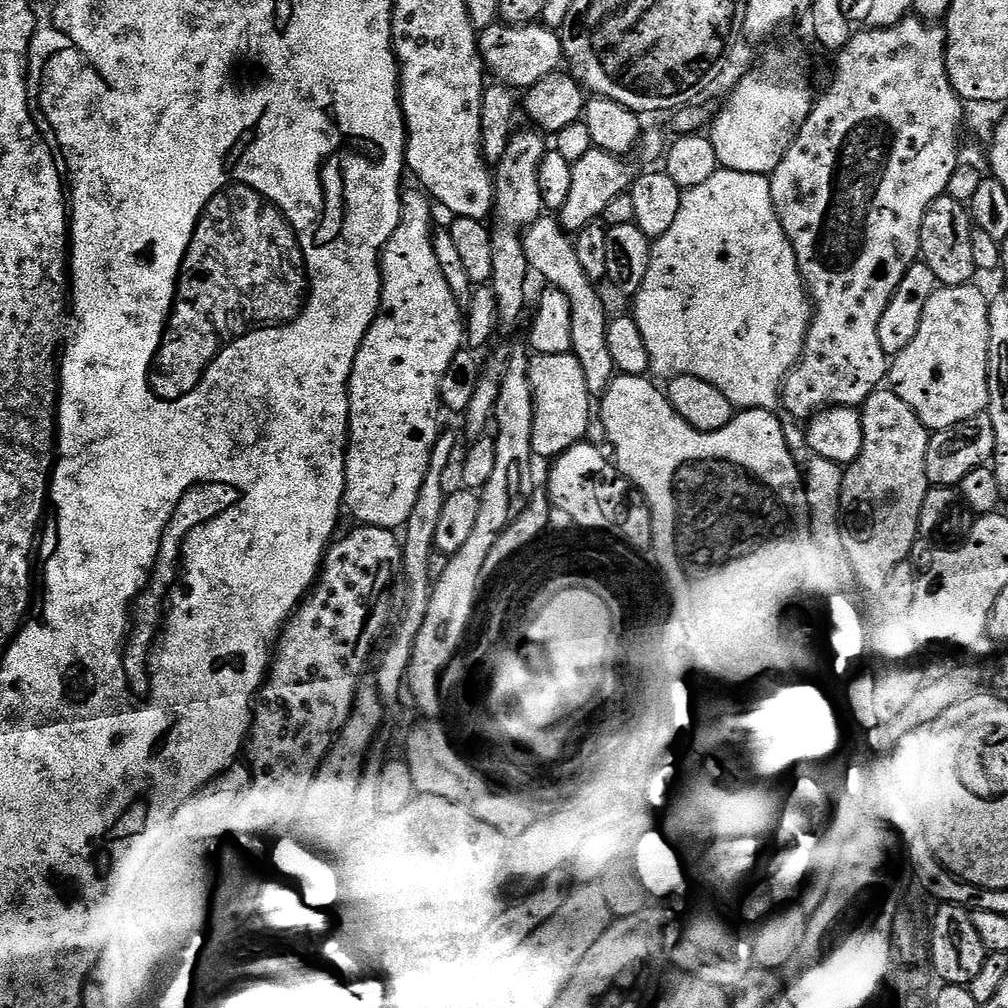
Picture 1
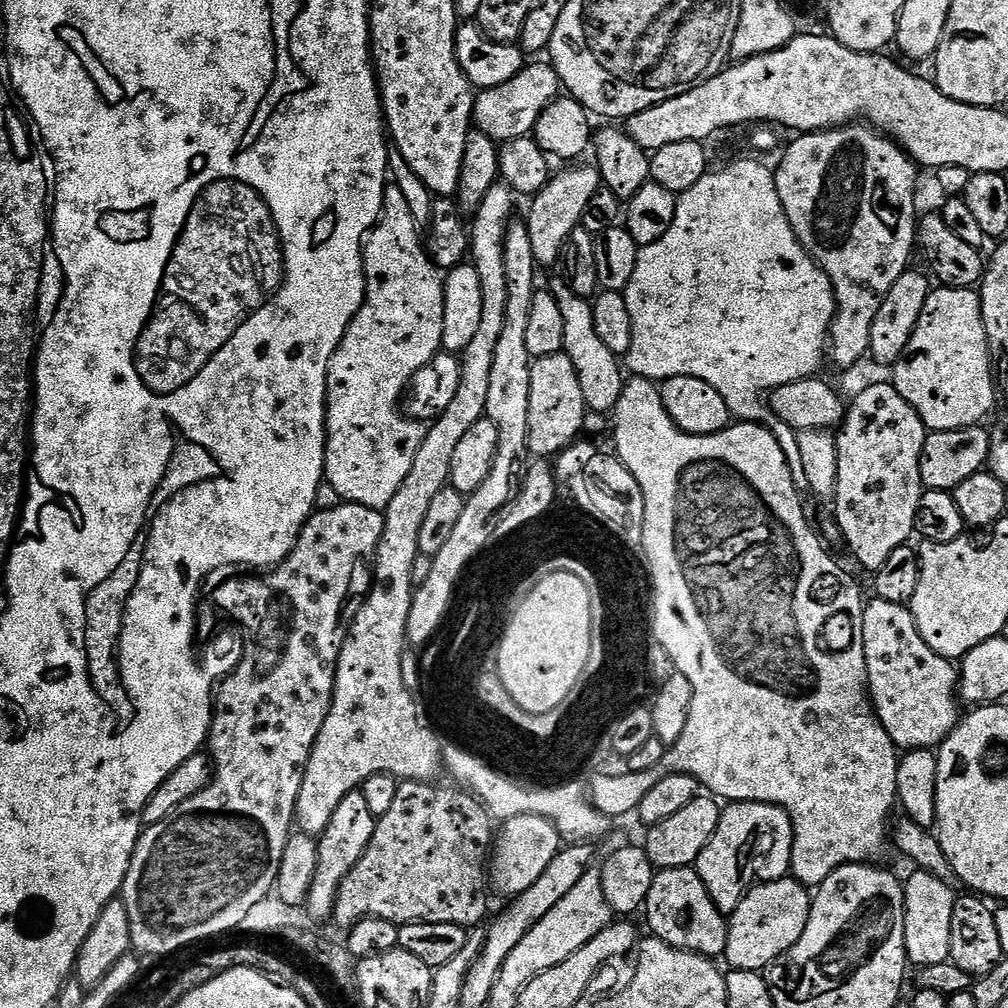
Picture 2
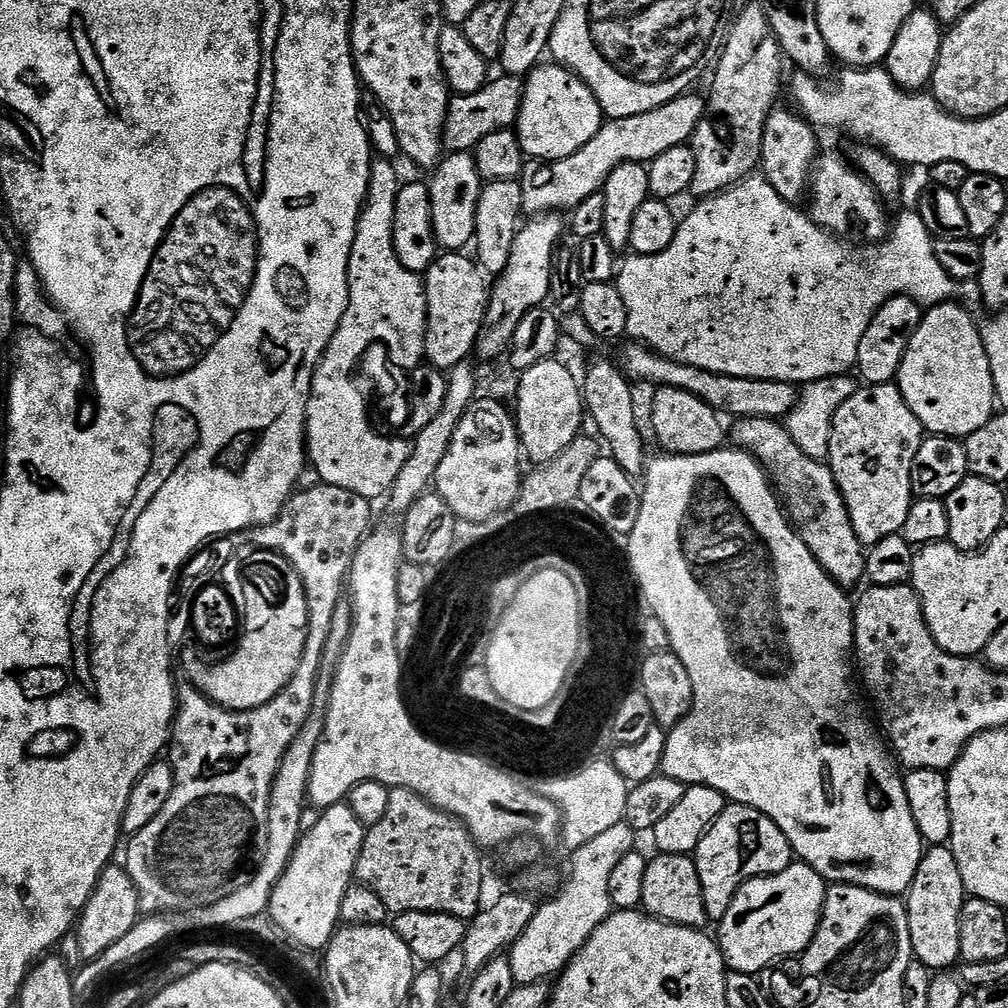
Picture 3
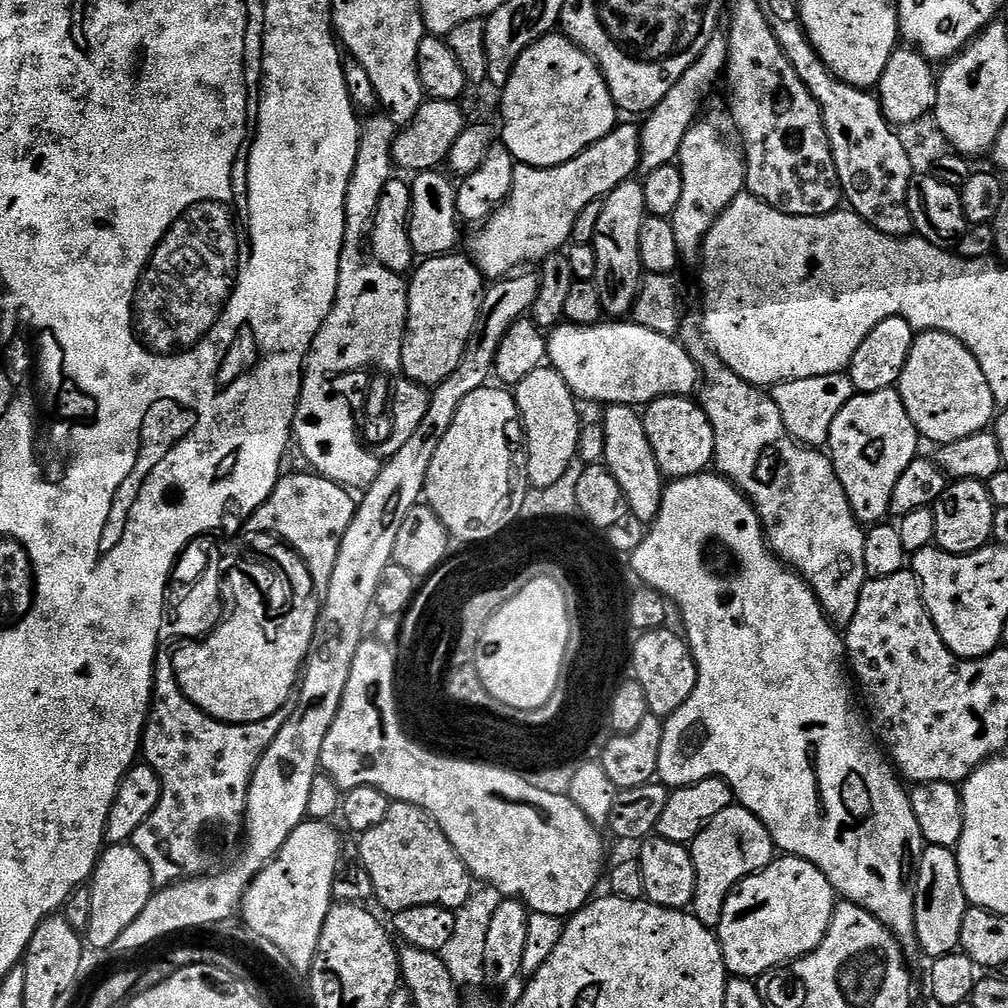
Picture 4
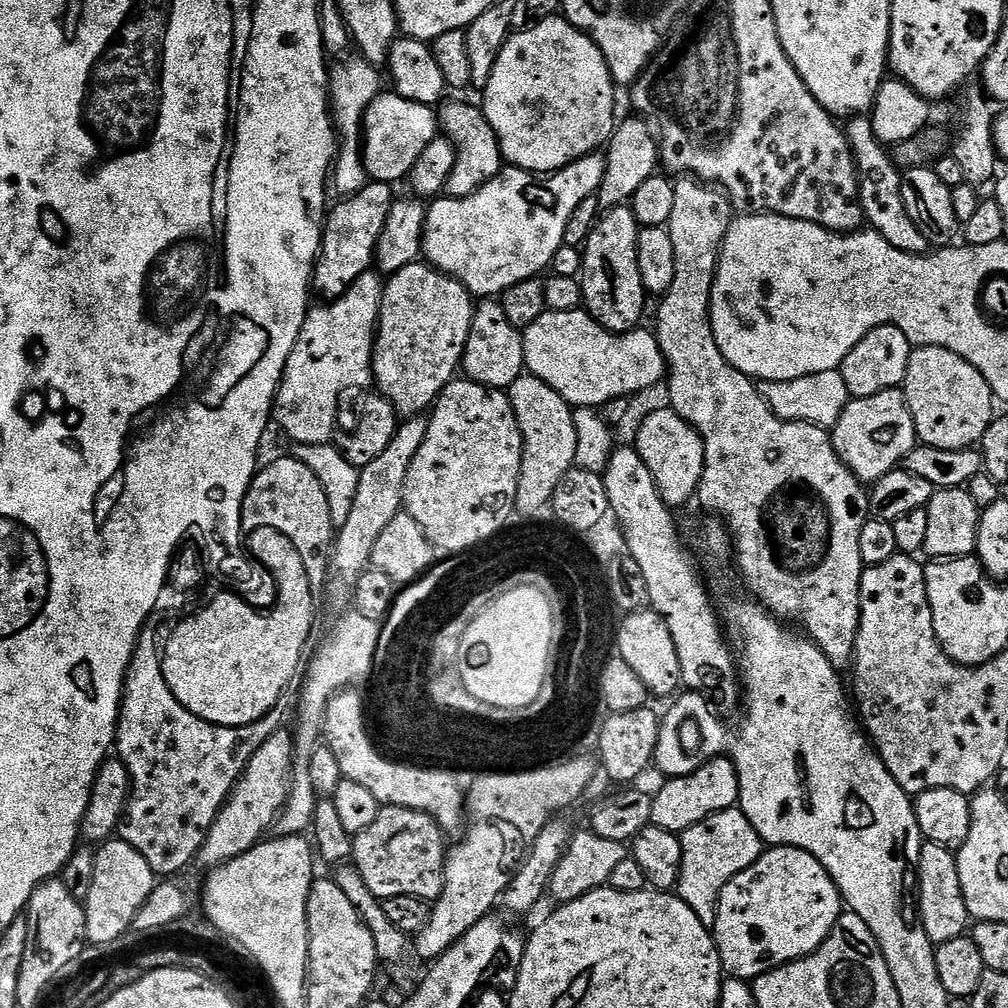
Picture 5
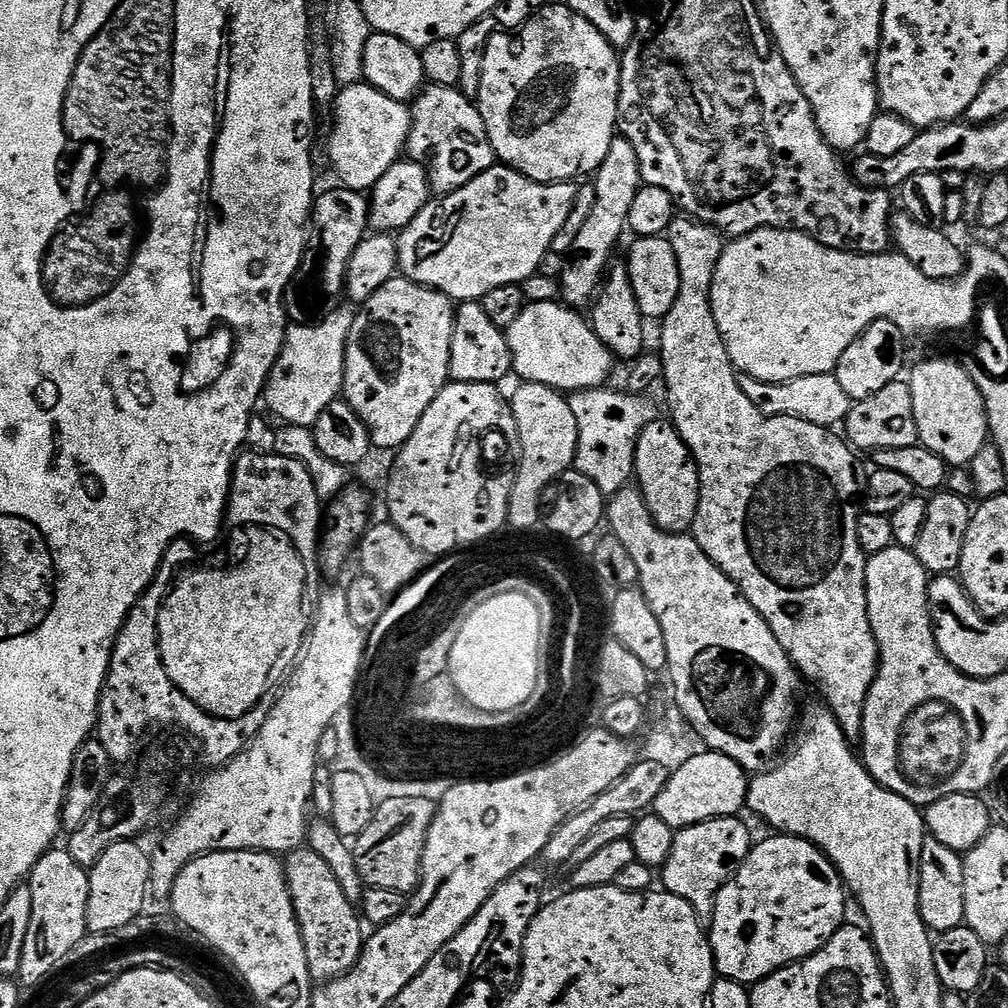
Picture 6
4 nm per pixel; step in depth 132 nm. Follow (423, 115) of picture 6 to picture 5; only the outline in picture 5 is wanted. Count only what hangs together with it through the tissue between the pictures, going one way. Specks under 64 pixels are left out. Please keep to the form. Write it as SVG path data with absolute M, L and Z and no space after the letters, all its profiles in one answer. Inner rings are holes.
M447 104L439 109L438 124L443 135L456 148L456 162L448 179L446 192L449 197L469 196L499 174L502 157L498 138L479 107L471 108L468 104Z

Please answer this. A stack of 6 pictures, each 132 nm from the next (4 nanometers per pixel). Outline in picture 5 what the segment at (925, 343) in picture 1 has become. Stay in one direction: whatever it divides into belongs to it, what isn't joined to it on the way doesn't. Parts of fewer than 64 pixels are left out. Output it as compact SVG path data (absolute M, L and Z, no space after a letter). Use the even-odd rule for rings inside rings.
M938 346L913 347L902 391L914 418L920 444L942 450L970 448L979 445L992 425L992 387L974 366L970 366L970 362L966 362L966 358L958 358L958 354L950 354L950 350Z

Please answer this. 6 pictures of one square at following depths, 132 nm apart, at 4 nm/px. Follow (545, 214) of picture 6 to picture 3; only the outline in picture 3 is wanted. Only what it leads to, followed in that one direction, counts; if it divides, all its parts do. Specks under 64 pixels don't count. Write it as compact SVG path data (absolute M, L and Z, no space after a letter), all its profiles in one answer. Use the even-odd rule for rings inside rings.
M692 95L677 96L669 104L658 106L646 114L634 114L621 120L608 120L600 125L594 138L590 138L590 142L586 142L572 156L541 164L529 163L519 177L525 213L543 214L576 208L590 194L603 189L608 181L608 175L619 164L651 162L658 154L678 144L688 144L700 117L706 111L705 101Z

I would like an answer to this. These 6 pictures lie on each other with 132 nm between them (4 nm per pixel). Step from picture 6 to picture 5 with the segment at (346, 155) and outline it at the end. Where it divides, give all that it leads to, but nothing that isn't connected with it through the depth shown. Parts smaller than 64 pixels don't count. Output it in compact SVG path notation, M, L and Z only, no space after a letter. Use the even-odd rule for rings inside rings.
M385 91L369 106L364 116L364 165L369 177L390 185L395 185L403 176L404 179L411 177L412 167L437 136L438 112L433 105L410 102L397 96L395 91Z

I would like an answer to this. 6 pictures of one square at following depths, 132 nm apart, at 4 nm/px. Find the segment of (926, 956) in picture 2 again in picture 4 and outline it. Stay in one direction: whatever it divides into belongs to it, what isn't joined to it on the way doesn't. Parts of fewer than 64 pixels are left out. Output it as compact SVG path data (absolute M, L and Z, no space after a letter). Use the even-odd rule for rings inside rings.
M927 845L918 857L916 871L916 943L928 958L957 951L962 934L962 918L970 907L962 890L955 851L942 846Z

